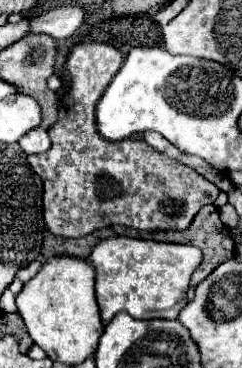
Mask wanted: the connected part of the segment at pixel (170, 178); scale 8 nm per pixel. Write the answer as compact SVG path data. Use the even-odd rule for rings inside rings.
M78 43L72 49L66 61L72 87L60 105L56 125L48 131L52 147L42 155L28 157L30 167L42 177L44 221L54 235L84 237L110 225L126 225L142 231L184 231L194 215L204 205L214 203L220 193L214 183L148 147L144 139L108 143L96 131L96 103L122 61L122 53L106 43Z

